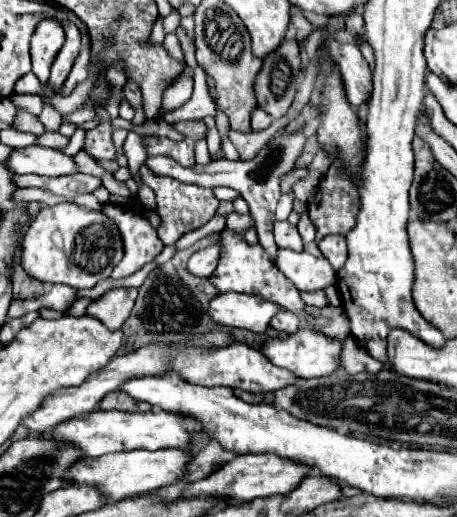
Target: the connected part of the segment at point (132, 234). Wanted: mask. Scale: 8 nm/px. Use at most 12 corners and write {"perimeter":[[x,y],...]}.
{"perimeter":[[93,195],[73,201],[103,209],[123,235],[125,255],[111,279],[133,275],[163,249],[157,231],[139,213]]}

